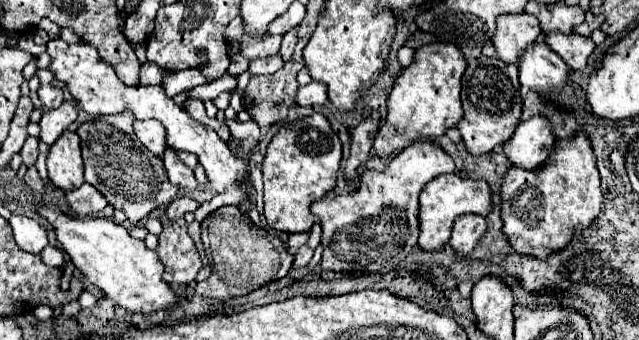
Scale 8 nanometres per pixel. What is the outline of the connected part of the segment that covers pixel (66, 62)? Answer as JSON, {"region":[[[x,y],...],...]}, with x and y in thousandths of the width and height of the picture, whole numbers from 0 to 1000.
{"region":[[[97,115],[75,121],[75,156],[81,162],[78,209],[88,215],[88,232],[103,244],[103,262],[110,268],[113,291],[122,297],[122,309],[144,338],[172,338],[172,332],[194,332],[203,326],[213,350],[247,350],[260,379],[260,421],[272,438],[288,438],[297,450],[307,450],[313,468],[313,485],[319,485],[326,526],[332,550],[344,568],[354,550],[360,550],[369,532],[382,532],[391,515],[391,491],[385,474],[363,456],[357,426],[338,397],[335,379],[304,356],[285,315],[279,315],[250,250],[216,250],[200,256],[194,250],[182,209],[153,162],[153,150],[138,126],[119,126],[106,132]]]}

